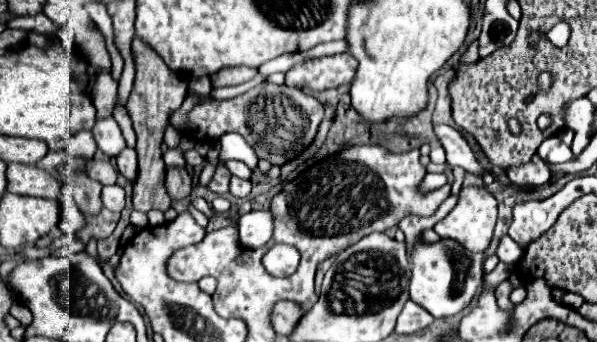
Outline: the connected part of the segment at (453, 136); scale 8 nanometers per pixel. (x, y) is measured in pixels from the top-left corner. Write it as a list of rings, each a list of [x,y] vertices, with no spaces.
[[[436,125],[434,131],[436,131],[442,147],[446,149],[446,159],[448,159],[450,167],[467,167],[473,169],[474,174],[482,177],[491,173],[474,159],[474,153],[468,147],[466,139],[460,133],[456,133],[452,127],[448,127],[448,125]]]

